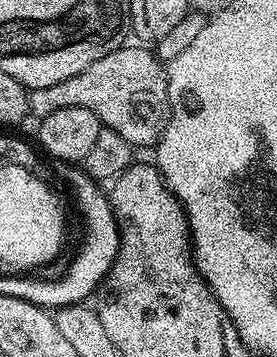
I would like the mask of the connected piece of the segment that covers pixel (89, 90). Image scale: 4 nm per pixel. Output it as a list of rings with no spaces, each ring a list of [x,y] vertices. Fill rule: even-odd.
[[[125,44],[114,52],[94,60],[90,68],[62,80],[62,84],[50,84],[50,88],[28,91],[28,113],[39,120],[58,112],[58,108],[90,108],[98,116],[101,127],[118,132],[133,148],[155,147],[170,116],[168,103],[168,71],[165,63],[151,49],[143,45]]]

